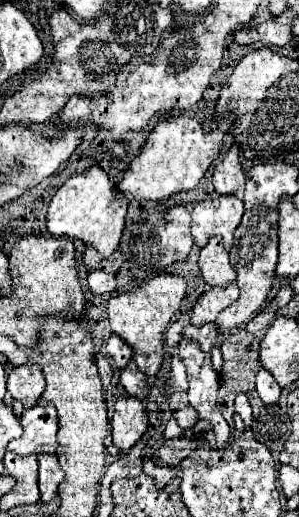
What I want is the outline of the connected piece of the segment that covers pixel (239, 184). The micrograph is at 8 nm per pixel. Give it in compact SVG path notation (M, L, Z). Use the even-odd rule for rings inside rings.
M233 145L227 151L227 155L217 161L215 171L213 171L213 185L217 193L229 195L229 193L237 193L239 189L243 189L245 181L247 177L239 161L239 147Z

